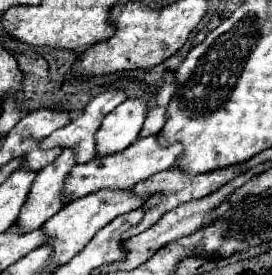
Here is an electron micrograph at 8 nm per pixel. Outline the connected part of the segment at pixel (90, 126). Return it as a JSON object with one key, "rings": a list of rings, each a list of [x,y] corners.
{"rings":[[[107,90],[91,98],[91,102],[85,106],[83,114],[75,120],[71,120],[67,126],[55,130],[51,136],[47,136],[41,142],[41,148],[73,148],[77,150],[77,162],[89,162],[97,156],[97,144],[95,134],[103,122],[103,118],[115,110],[121,102],[127,100],[125,90]]]}

